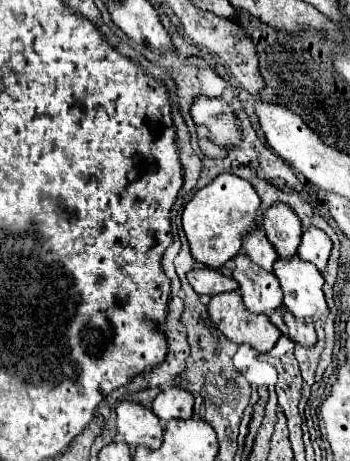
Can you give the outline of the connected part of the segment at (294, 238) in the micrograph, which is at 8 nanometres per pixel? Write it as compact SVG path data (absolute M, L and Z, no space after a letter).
M272 205L264 213L264 231L280 259L292 259L298 253L302 225L288 205Z

